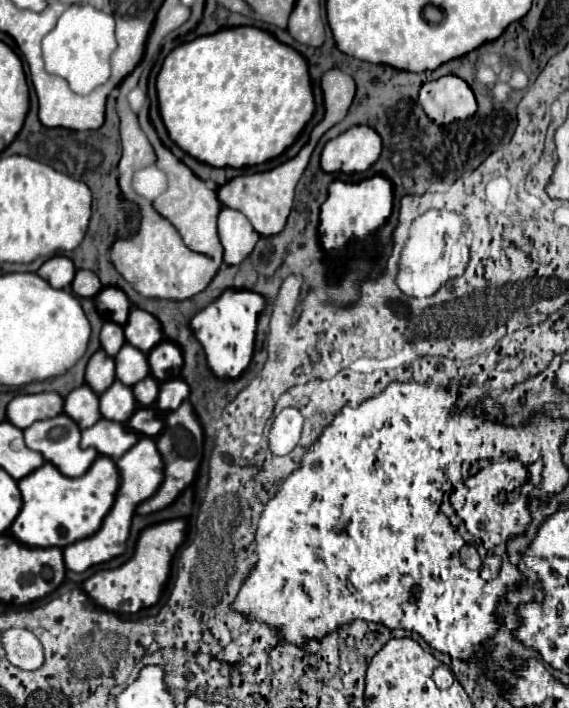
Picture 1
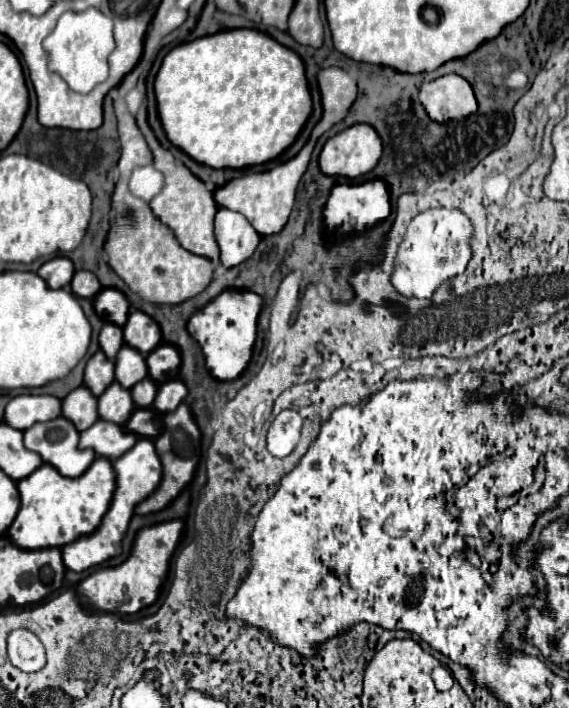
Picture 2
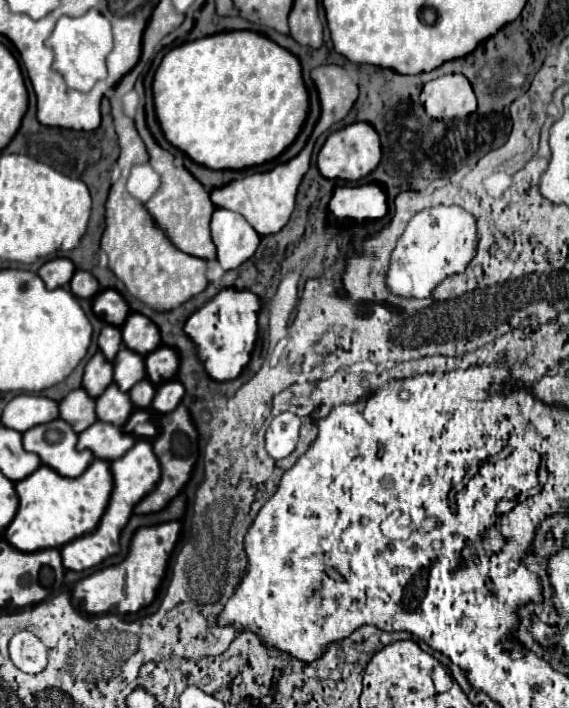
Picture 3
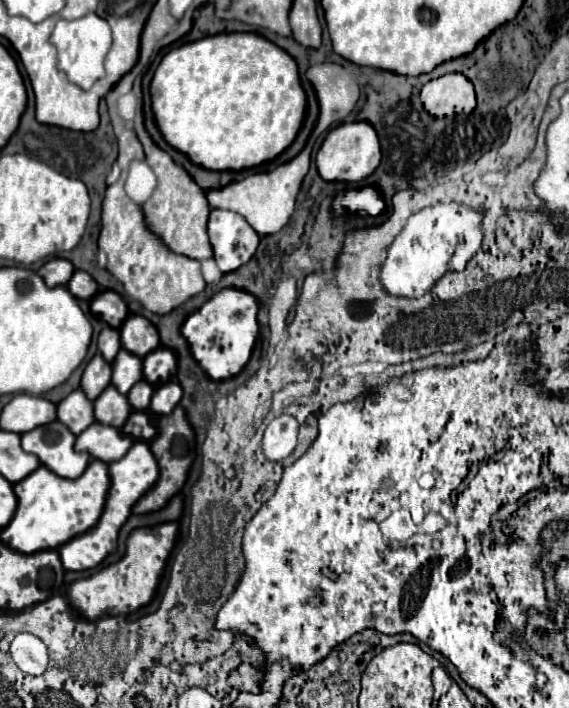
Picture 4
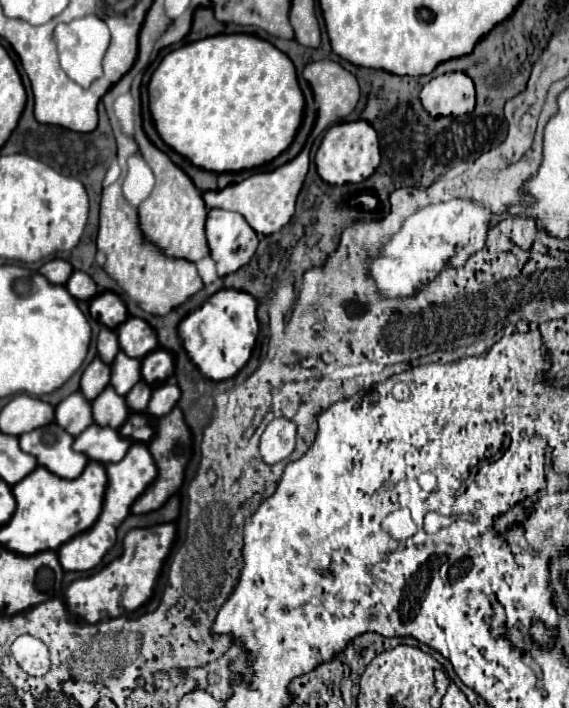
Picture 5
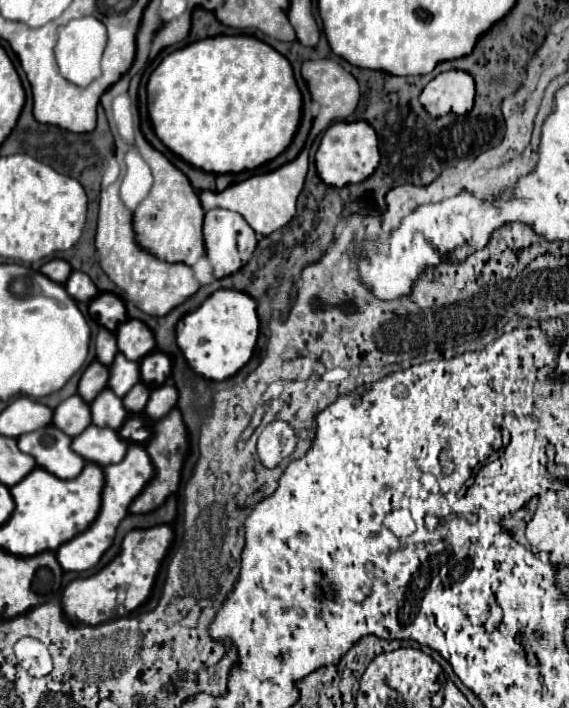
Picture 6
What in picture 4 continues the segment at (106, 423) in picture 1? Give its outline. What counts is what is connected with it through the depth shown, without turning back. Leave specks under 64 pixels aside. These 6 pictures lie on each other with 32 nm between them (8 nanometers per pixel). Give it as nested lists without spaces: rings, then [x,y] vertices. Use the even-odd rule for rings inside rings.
[[[94,422],[78,436],[76,450],[90,452],[92,458],[110,464],[114,460],[120,460],[132,444],[134,440],[130,436],[124,436],[118,428]]]

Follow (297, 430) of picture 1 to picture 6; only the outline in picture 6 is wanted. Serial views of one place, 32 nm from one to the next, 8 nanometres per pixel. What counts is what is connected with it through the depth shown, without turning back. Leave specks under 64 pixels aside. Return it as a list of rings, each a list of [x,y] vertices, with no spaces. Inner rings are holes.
[[[284,420],[270,422],[258,440],[258,456],[266,468],[278,466],[280,460],[288,458],[296,448],[294,428]]]

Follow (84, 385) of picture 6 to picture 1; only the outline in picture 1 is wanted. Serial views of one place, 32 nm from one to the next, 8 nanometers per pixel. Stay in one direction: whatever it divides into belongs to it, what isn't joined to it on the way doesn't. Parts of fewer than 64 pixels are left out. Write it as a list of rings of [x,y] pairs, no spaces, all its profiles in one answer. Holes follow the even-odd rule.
[[[104,350],[94,352],[94,356],[90,358],[90,362],[86,366],[86,384],[96,394],[102,394],[106,388],[112,386],[114,380],[116,380],[114,358],[110,358]]]

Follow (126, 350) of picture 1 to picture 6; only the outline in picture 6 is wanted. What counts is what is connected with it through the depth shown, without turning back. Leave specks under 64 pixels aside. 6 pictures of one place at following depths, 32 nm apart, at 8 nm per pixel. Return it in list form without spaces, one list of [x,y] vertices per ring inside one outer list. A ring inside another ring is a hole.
[[[118,352],[110,366],[108,388],[112,388],[116,396],[122,398],[138,380],[140,380],[140,364],[128,360],[122,352]]]

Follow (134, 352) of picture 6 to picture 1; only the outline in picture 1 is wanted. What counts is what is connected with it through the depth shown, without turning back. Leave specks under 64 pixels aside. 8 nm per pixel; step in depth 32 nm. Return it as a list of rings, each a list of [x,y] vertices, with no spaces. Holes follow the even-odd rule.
[[[132,308],[128,324],[124,324],[124,336],[142,352],[150,352],[164,338],[160,322],[150,312],[144,312],[140,308]]]

